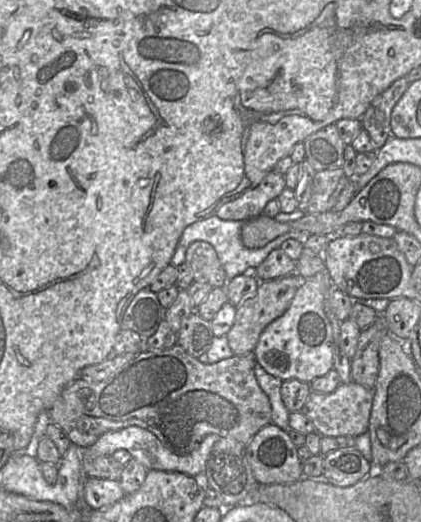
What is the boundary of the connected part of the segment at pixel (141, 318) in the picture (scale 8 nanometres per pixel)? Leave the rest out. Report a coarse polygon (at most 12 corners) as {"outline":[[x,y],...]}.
{"outline":[[140,290],[126,308],[121,329],[146,340],[165,310],[157,294]]}

